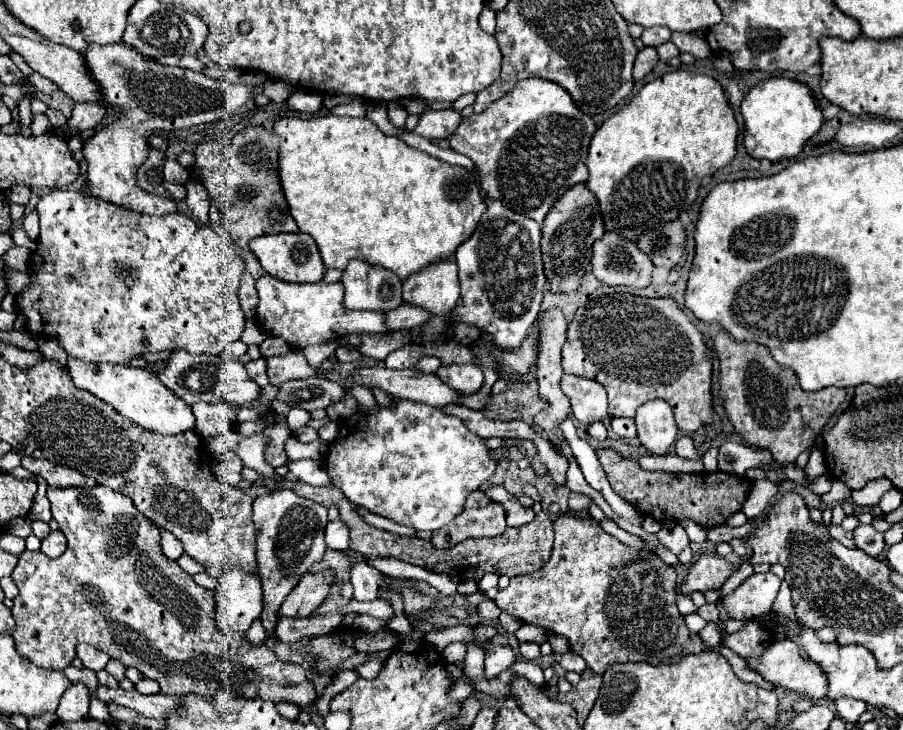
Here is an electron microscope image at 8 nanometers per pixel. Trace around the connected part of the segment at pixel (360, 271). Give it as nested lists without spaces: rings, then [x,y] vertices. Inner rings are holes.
[[[352,260],[344,270],[342,284],[346,288],[344,308],[390,312],[402,304],[402,282],[386,268],[370,268],[362,260]]]

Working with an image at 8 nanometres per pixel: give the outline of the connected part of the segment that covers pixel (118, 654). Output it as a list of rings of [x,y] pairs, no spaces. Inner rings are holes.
[[[92,486],[92,488],[48,488],[48,500],[50,500],[50,506],[52,506],[52,516],[54,520],[58,520],[60,526],[80,526],[80,546],[78,544],[70,544],[68,550],[52,560],[48,556],[44,556],[42,552],[30,552],[30,550],[24,550],[20,554],[20,560],[18,560],[18,566],[14,568],[12,572],[12,580],[14,584],[18,586],[18,596],[14,598],[14,606],[10,608],[14,620],[16,620],[16,628],[14,628],[14,644],[18,648],[18,654],[26,656],[28,660],[32,660],[34,664],[38,664],[40,668],[48,668],[48,670],[64,670],[66,666],[72,664],[72,660],[76,658],[76,644],[80,642],[86,642],[102,652],[106,652],[110,658],[114,660],[120,660],[124,666],[134,666],[142,672],[142,676],[150,678],[150,680],[156,680],[160,684],[160,692],[162,694],[186,694],[186,692],[196,692],[200,696],[214,696],[214,690],[218,688],[230,688],[234,690],[236,694],[240,696],[246,696],[246,698],[262,698],[262,700],[270,700],[274,704],[278,702],[294,702],[296,706],[300,708],[306,708],[314,702],[316,698],[316,692],[314,692],[314,686],[312,682],[306,678],[306,670],[298,664],[292,664],[292,662],[282,662],[270,648],[266,648],[264,644],[262,646],[250,646],[246,638],[238,640],[238,636],[226,636],[224,632],[218,632],[218,626],[214,624],[214,592],[212,590],[206,590],[202,586],[198,586],[192,576],[188,572],[184,572],[178,562],[166,558],[160,550],[160,530],[158,526],[148,520],[142,512],[138,512],[138,508],[132,504],[132,500],[122,494],[122,492],[114,492],[110,488],[104,488],[104,486]],[[114,546],[120,546],[120,548],[128,548],[128,552],[116,556],[112,552]]]

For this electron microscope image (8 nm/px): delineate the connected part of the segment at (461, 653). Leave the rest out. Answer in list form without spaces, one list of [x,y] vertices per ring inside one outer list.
[[[452,642],[442,650],[442,656],[448,664],[458,664],[466,656],[466,644],[464,642]]]

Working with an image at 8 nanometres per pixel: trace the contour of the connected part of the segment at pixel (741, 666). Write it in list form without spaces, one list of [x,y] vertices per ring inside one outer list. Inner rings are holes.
[[[722,646],[720,648],[721,654],[728,660],[734,673],[738,678],[744,682],[754,683],[759,687],[762,687],[766,690],[772,691],[775,689],[775,686],[764,680],[758,673],[750,670],[745,664],[744,660],[741,659],[736,653],[727,647]]]

